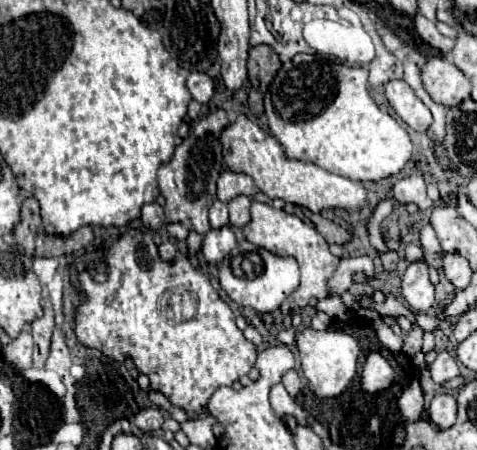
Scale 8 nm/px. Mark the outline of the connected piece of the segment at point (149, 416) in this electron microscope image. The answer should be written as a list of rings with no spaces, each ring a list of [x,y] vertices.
[[[147,408],[135,416],[135,426],[143,432],[157,432],[157,430],[161,430],[163,420],[165,418],[159,408]]]

